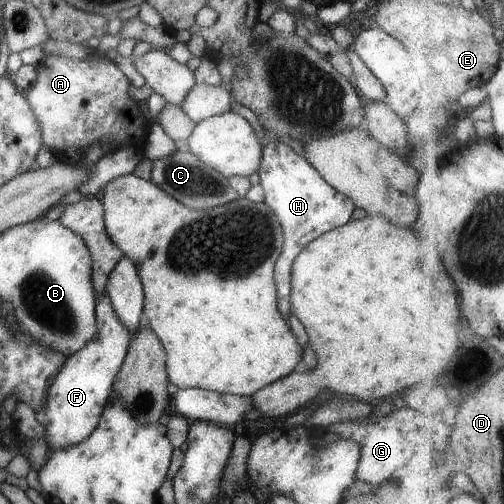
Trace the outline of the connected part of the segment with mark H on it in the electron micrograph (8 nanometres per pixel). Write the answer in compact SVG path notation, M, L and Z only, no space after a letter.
M268 142L265 145L257 171L260 174L259 189L263 193L259 202L264 202L273 211L284 232L284 244L273 269L273 278L277 289L276 307L287 322L291 314L291 267L296 256L318 236L348 223L356 207L350 198L332 189L309 161L298 155L288 144Z

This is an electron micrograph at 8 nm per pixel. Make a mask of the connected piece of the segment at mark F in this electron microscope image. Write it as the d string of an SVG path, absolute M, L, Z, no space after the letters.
M104 292L95 307L95 336L79 352L70 355L64 367L60 367L49 387L49 400L35 414L37 422L44 428L50 453L75 446L96 430L100 416L109 404L112 386L123 366L131 338L130 332L114 315Z

